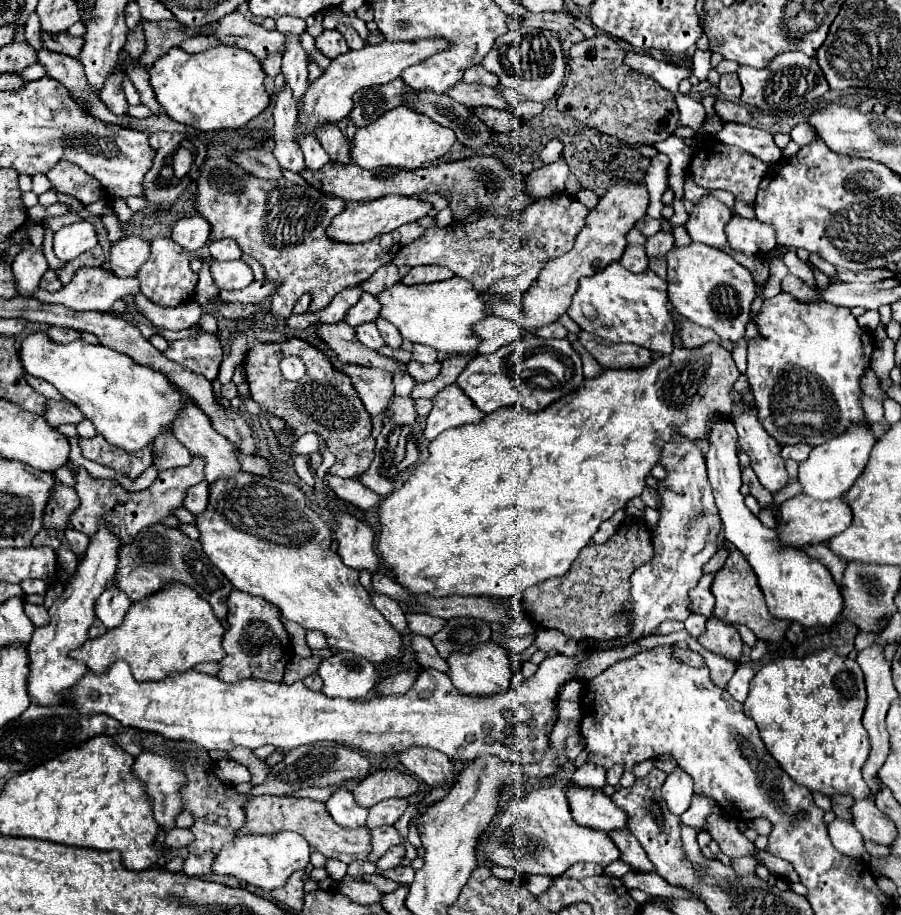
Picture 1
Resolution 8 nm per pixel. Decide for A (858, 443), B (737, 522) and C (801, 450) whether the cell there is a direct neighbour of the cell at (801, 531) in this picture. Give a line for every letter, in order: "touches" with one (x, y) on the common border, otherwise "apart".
A: touches (820, 499)
B: touches (784, 543)
C: apart

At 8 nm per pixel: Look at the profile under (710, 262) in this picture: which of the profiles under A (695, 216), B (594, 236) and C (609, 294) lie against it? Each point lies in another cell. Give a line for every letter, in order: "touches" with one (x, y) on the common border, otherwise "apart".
A: touches (707, 244)
B: apart
C: touches (666, 291)

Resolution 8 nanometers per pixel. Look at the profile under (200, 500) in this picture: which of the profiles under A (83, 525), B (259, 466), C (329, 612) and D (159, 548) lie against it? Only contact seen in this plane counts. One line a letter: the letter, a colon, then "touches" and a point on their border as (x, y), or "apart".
A: touches (187, 490)
B: apart
C: touches (207, 501)
D: apart

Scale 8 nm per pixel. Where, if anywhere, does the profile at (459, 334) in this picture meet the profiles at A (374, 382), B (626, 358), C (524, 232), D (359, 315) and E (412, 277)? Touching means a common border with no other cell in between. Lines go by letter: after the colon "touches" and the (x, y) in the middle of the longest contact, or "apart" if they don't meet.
A: apart
B: apart
C: touches (468, 281)
D: touches (380, 306)
E: touches (426, 283)

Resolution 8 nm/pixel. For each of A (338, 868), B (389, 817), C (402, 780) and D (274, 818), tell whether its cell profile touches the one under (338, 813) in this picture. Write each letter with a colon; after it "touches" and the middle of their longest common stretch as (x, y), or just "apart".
A: apart
B: touches (367, 816)
C: touches (356, 801)
D: touches (338, 823)

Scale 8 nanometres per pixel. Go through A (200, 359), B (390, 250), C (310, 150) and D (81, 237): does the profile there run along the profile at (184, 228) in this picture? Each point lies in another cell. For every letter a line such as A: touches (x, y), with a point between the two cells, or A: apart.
A: apart
B: touches (207, 223)
C: apart
D: apart

